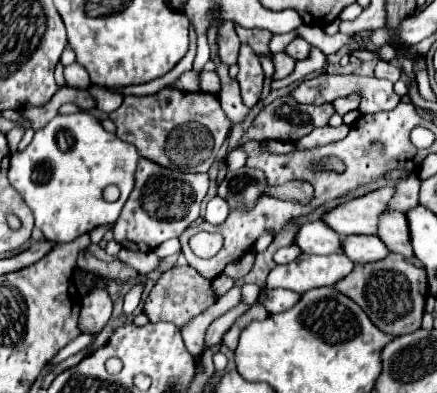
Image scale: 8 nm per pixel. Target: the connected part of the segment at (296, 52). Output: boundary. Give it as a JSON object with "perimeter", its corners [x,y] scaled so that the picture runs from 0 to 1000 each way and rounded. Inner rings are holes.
{"perimeter":[[[673,97],[664,112],[659,112],[659,122],[654,122],[654,137],[664,137],[668,148],[677,148],[677,153],[696,153],[705,137],[709,137],[709,112],[696,102],[696,97]]]}

